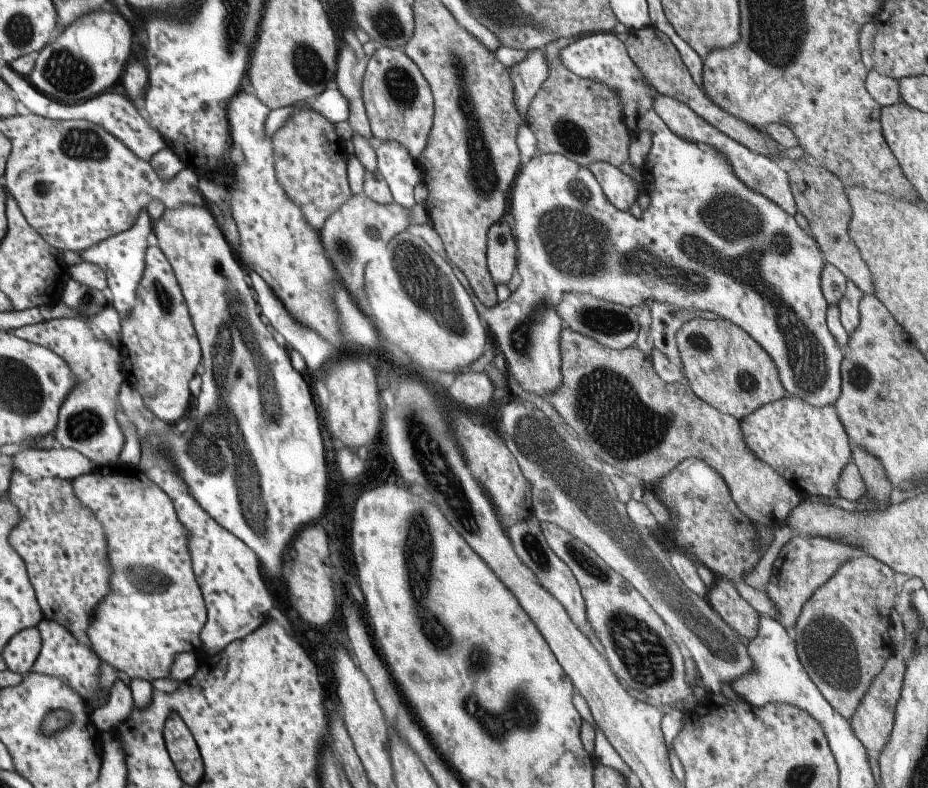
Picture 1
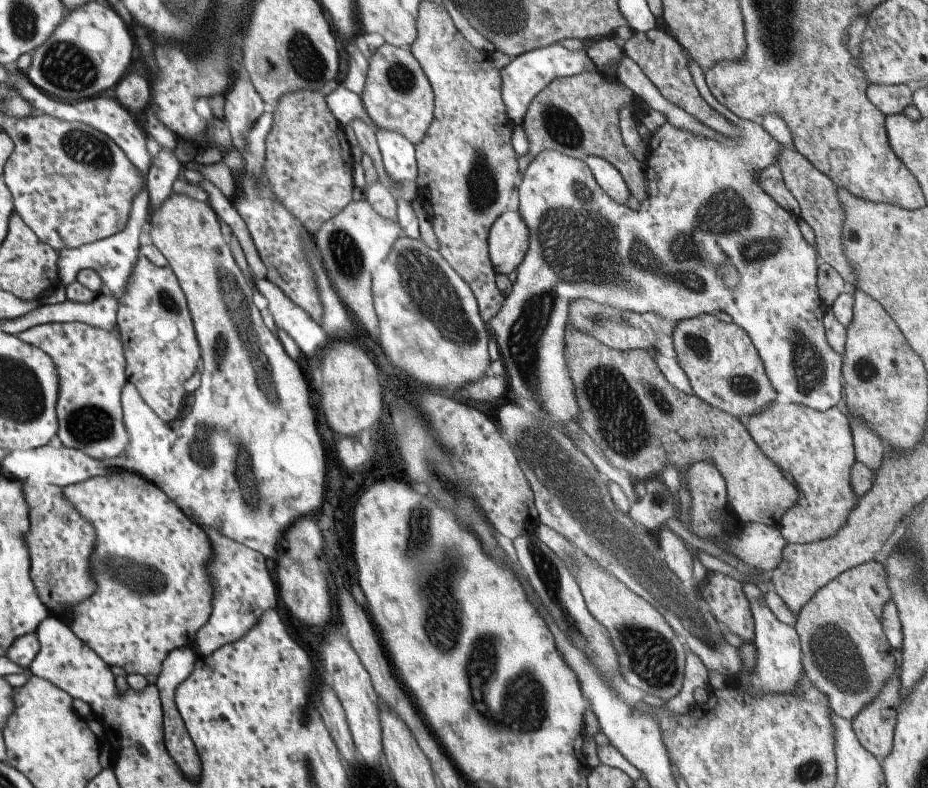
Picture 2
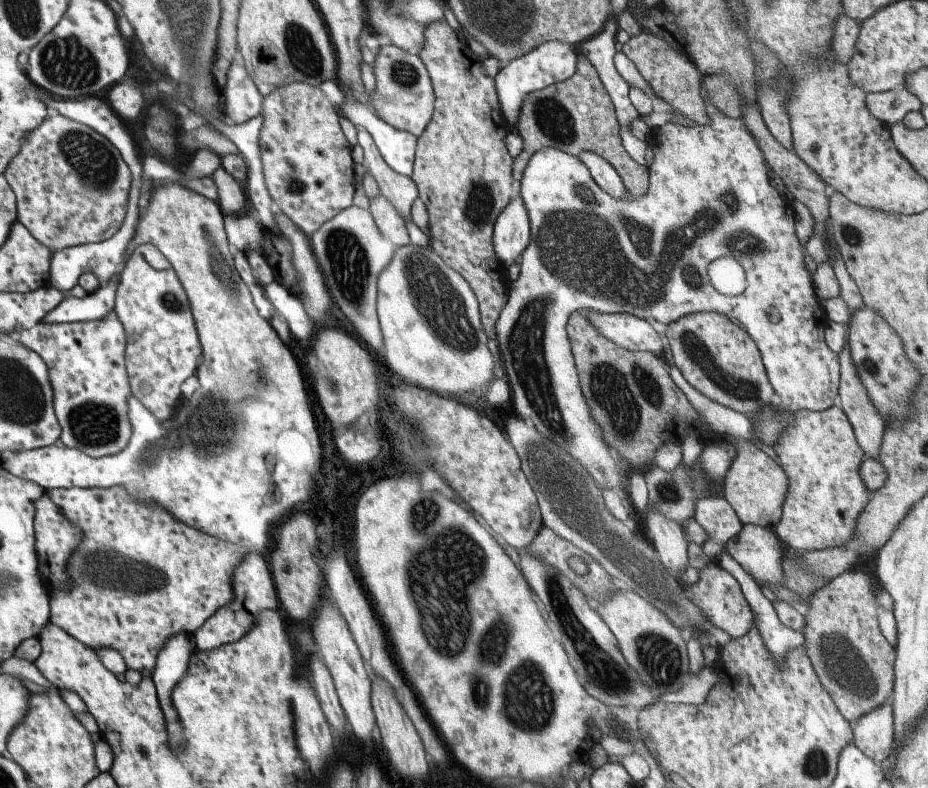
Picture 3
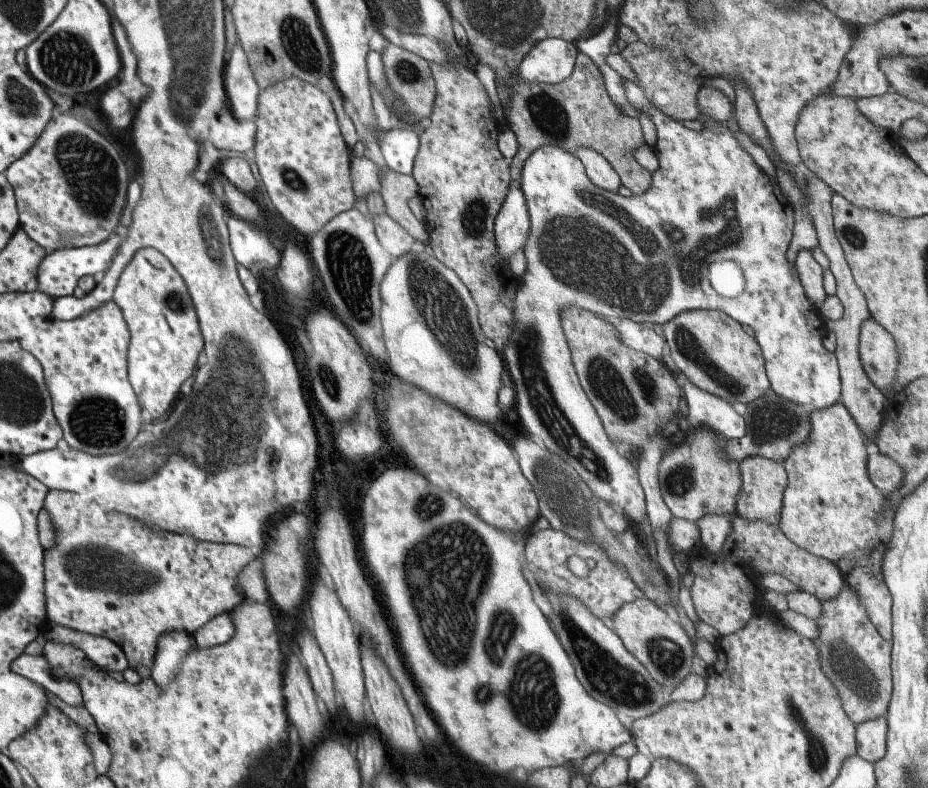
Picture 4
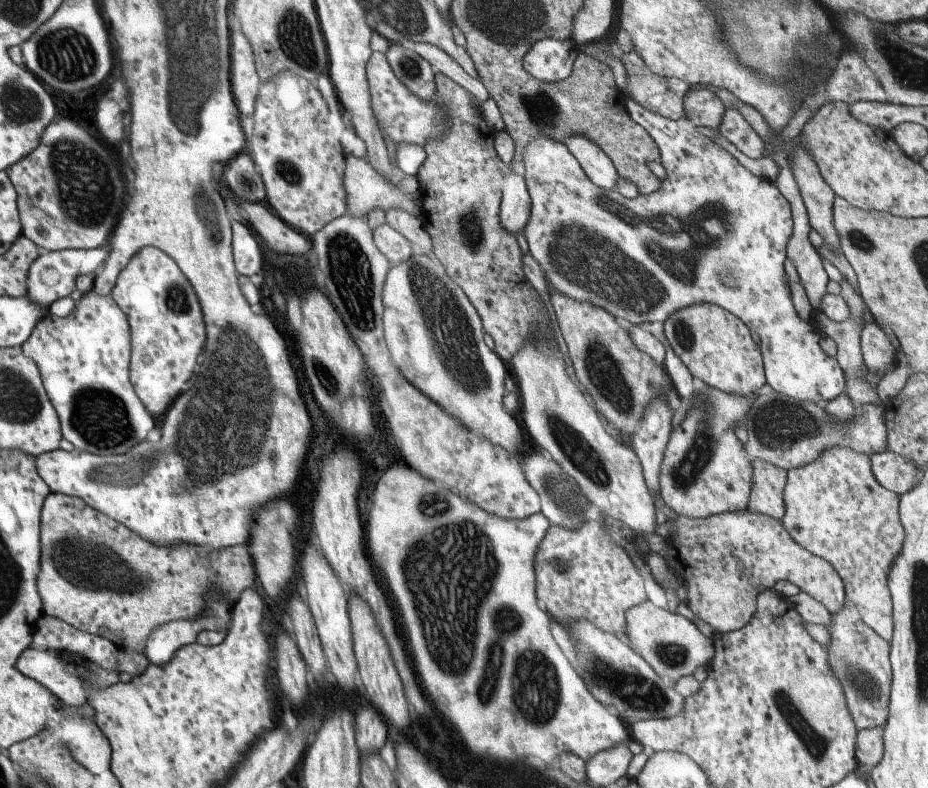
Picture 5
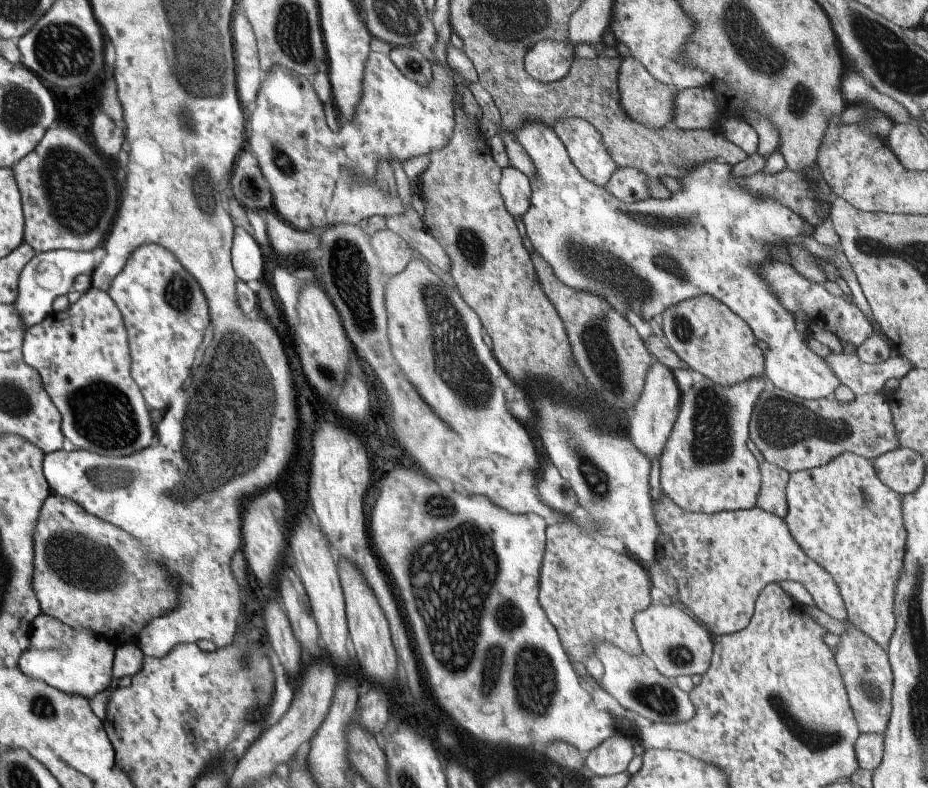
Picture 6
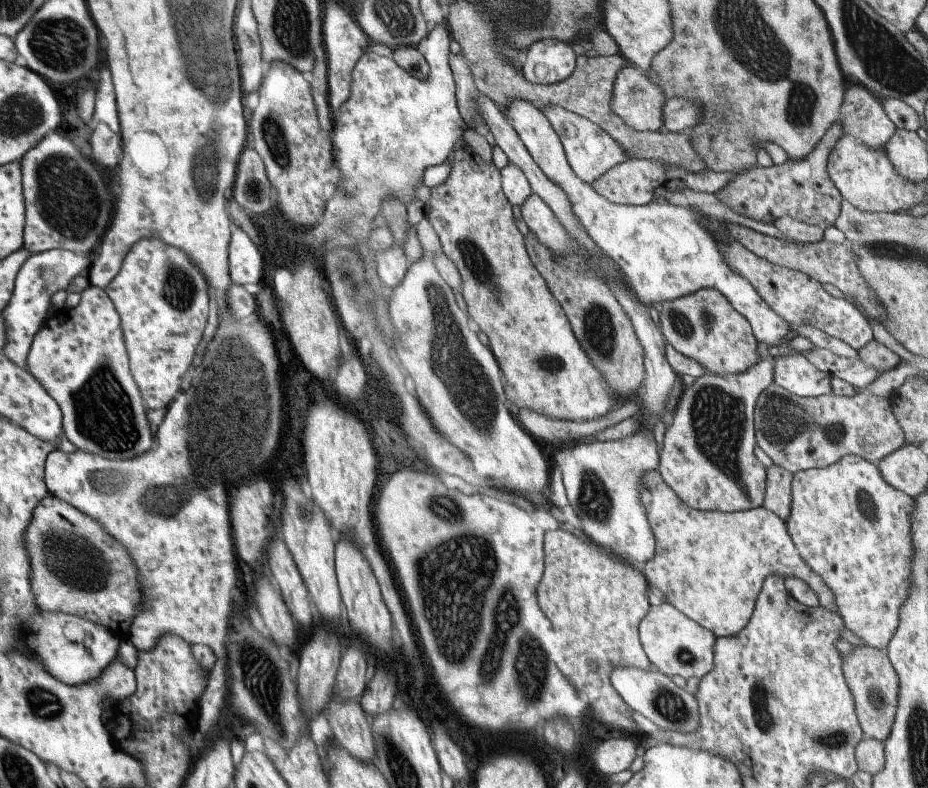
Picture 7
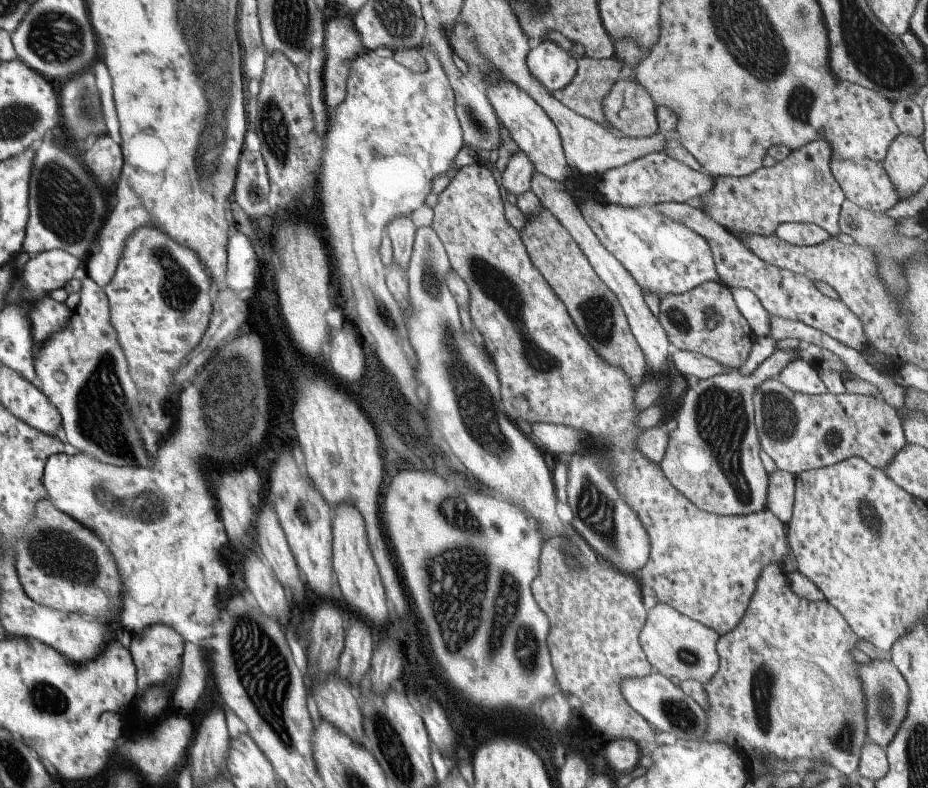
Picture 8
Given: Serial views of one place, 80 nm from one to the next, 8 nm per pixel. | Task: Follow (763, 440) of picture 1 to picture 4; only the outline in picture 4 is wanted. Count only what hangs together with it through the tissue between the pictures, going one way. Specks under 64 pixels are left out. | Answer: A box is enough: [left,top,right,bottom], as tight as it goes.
[778,402,893,642]

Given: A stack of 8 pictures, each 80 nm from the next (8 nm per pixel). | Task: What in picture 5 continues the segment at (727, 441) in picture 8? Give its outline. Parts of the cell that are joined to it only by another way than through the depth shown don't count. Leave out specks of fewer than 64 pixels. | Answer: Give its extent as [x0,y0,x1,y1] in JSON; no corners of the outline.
[659,377,752,520]

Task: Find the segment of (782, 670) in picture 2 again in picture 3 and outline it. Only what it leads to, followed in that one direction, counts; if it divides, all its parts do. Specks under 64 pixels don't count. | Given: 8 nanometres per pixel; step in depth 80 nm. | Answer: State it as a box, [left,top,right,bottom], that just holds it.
[715,553,804,667]

